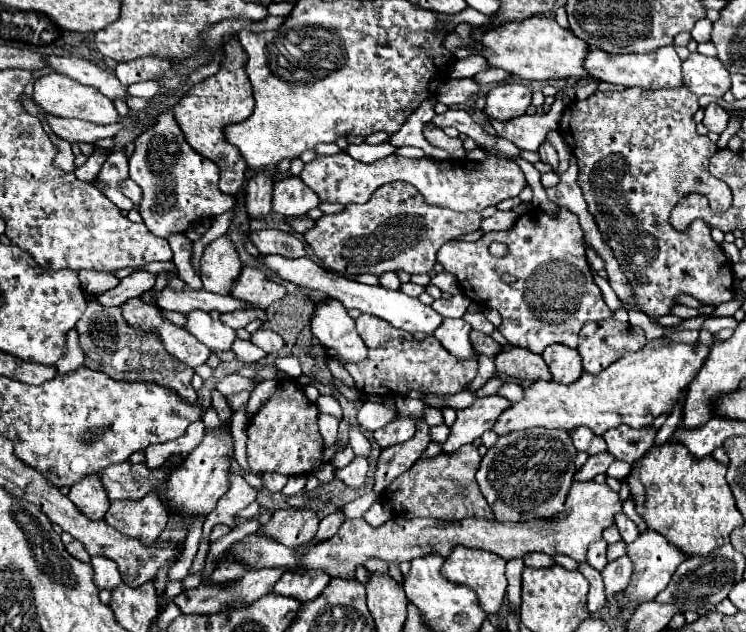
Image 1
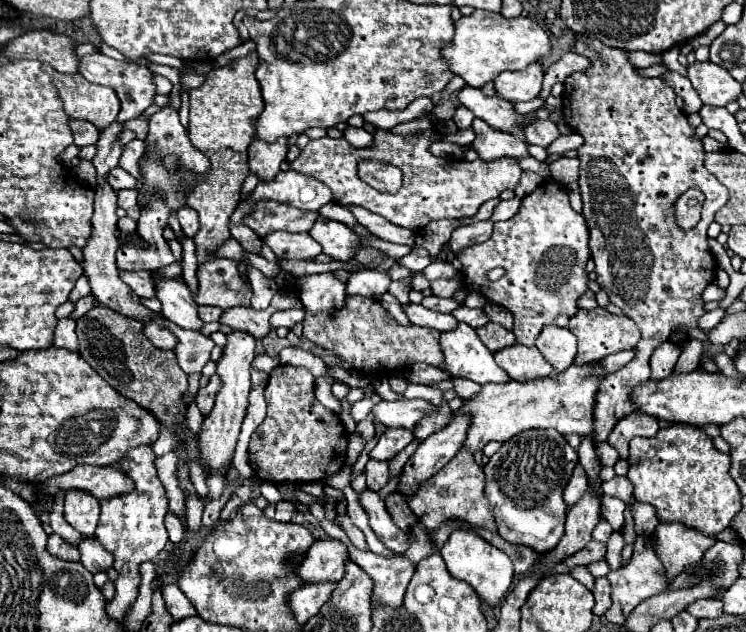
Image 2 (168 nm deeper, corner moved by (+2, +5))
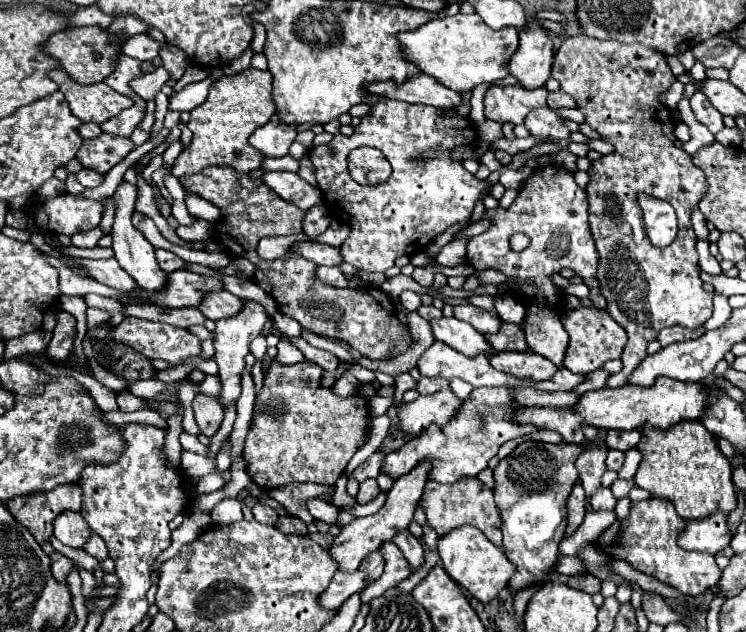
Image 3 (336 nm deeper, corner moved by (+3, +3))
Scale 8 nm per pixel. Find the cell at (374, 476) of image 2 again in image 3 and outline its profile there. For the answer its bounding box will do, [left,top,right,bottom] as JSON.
[356,478,380,504]

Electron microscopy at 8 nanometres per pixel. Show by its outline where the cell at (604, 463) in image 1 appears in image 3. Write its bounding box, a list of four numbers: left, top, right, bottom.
[566,482,586,536]

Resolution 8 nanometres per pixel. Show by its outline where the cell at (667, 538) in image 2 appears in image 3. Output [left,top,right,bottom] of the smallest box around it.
[678,512,730,554]

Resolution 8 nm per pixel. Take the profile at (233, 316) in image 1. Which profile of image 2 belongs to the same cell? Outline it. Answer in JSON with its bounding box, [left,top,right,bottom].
[199,306,221,322]

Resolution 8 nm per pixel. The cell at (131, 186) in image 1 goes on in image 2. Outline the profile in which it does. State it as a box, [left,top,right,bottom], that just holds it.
[105,166,135,190]

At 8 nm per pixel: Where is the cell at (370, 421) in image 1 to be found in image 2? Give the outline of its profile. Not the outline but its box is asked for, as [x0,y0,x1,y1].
[373,400,433,430]

